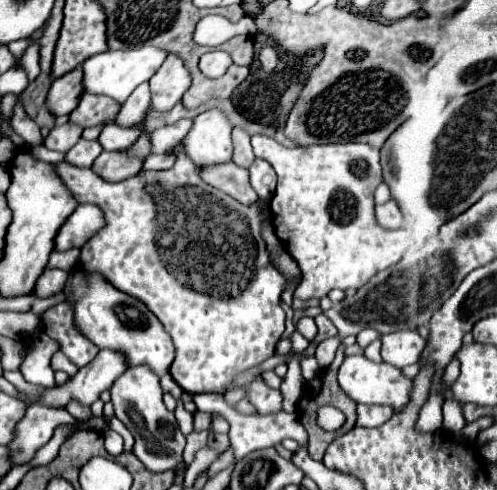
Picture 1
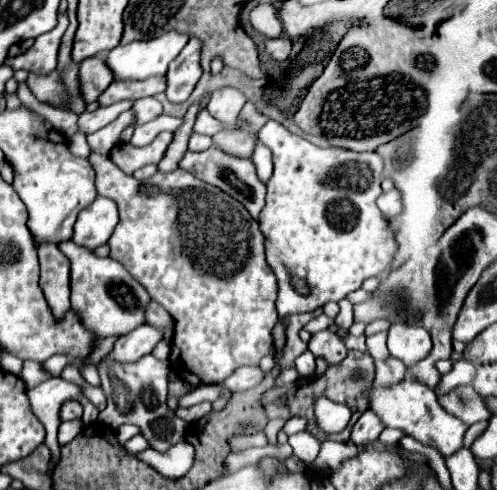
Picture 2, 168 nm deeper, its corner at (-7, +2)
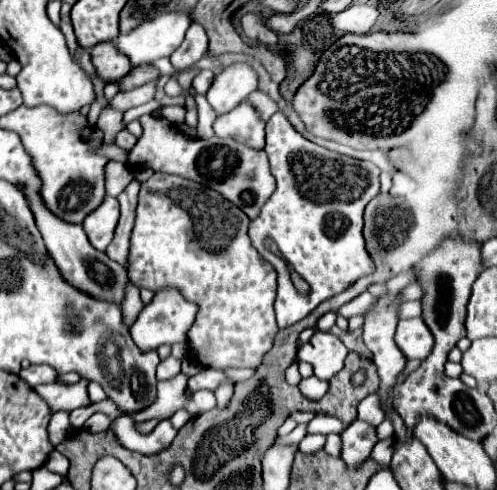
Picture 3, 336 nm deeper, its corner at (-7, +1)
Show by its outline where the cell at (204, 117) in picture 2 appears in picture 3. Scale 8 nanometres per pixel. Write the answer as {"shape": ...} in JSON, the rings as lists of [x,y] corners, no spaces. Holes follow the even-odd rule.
{"shape":[[[240,103],[236,109],[216,119],[214,133],[218,137],[236,139],[254,149],[264,149],[264,125],[264,119],[250,103]]]}

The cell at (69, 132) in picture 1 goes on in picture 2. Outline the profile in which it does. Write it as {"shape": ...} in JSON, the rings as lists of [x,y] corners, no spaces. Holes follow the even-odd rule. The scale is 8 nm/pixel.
{"shape":[[[120,100],[120,102],[114,102],[112,106],[104,106],[104,108],[98,108],[94,112],[84,112],[78,118],[78,132],[92,134],[92,132],[100,130],[106,124],[110,124],[112,120],[116,120],[120,112],[130,110],[130,106],[132,106],[132,100]]]}

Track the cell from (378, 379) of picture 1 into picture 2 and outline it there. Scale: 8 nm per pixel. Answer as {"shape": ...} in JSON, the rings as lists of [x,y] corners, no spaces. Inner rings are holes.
{"shape":[[[410,372],[404,376],[404,380],[392,386],[376,386],[372,382],[368,388],[368,402],[370,402],[370,408],[382,418],[386,428],[400,428],[408,436],[424,444],[436,446],[444,456],[462,448],[462,436],[468,426],[456,420],[456,416],[444,412],[444,408],[440,408],[438,398],[434,396],[434,390],[428,388],[426,384],[420,384],[418,380],[412,380]]]}

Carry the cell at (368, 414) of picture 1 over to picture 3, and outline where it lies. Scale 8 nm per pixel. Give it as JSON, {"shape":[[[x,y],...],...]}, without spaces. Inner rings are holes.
{"shape":[[[354,421],[344,433],[342,433],[342,461],[350,469],[358,469],[372,453],[372,447],[376,445],[376,429],[370,425],[364,425],[364,421]]]}

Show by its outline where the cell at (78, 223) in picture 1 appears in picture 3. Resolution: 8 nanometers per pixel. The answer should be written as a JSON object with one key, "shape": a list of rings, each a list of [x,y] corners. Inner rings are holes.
{"shape":[[[106,195],[104,203],[100,205],[100,209],[96,209],[94,213],[90,213],[84,219],[84,223],[82,223],[84,225],[84,231],[86,231],[90,243],[96,249],[106,251],[106,247],[110,245],[110,241],[114,237],[114,229],[116,229],[118,217],[120,217],[118,199]]]}

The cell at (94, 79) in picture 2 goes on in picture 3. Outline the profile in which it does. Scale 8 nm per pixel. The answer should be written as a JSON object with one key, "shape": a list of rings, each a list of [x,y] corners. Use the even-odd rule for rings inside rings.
{"shape":[[[102,41],[102,43],[94,45],[92,47],[92,63],[94,63],[98,75],[106,83],[110,83],[110,81],[114,81],[118,77],[124,77],[132,69],[128,57],[124,57],[116,49],[114,41]]]}

